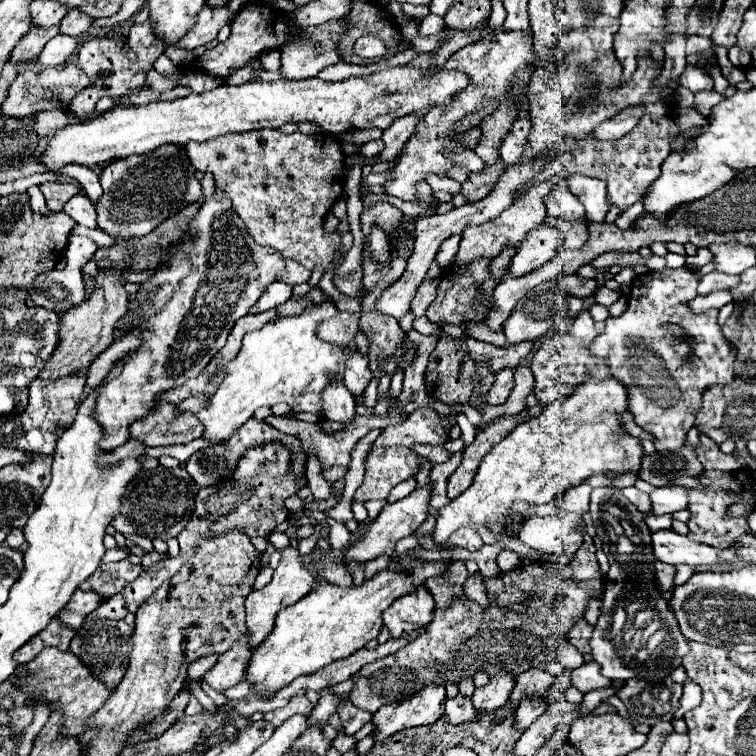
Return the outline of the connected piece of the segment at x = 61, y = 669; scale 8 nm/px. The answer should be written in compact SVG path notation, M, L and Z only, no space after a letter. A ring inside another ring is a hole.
M45 648L35 660L25 666L29 666L31 676L21 682L21 688L29 692L29 696L49 700L53 710L61 708L65 714L65 736L81 734L87 728L87 720L105 704L111 694L109 686L105 686L105 682L97 682L93 672L77 656L71 656L71 652L61 652L59 648Z

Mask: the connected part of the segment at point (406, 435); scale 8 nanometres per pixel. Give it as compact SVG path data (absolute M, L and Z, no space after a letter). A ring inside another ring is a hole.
M417 408L409 418L399 426L389 426L375 440L373 448L389 446L407 446L413 444L445 444L447 432L439 420L439 414L431 408Z

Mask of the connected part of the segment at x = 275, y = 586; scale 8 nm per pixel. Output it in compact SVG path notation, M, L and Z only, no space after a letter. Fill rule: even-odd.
M285 548L283 550L283 558L279 562L279 566L273 572L271 582L261 588L261 590L253 590L247 600L245 600L245 612L247 612L247 634L249 634L249 648L255 650L267 636L269 632L273 632L273 624L275 624L275 616L281 608L287 608L291 604L295 604L299 598L303 598L305 594L309 594L313 590L313 574L301 566L301 556L295 548Z

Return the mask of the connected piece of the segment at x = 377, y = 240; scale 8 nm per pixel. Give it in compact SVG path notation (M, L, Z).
M373 228L371 236L369 236L369 248L371 248L373 258L375 258L377 262L389 266L389 250L391 250L391 246L389 246L389 238L385 236L383 230Z

